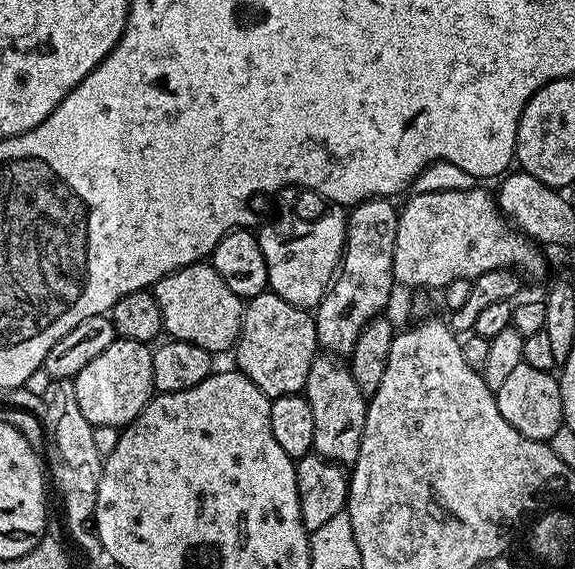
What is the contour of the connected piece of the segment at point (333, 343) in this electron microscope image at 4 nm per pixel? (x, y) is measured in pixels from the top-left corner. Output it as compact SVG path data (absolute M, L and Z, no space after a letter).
M384 197L365 199L363 203L355 204L347 212L348 232L344 242L344 257L338 268L338 274L332 280L319 307L315 308L316 337L319 346L328 353L350 353L355 349L355 343L367 326L369 320L377 318L385 310L391 289L394 286L392 278L392 266L394 265L394 241L398 229L398 207L395 202Z

